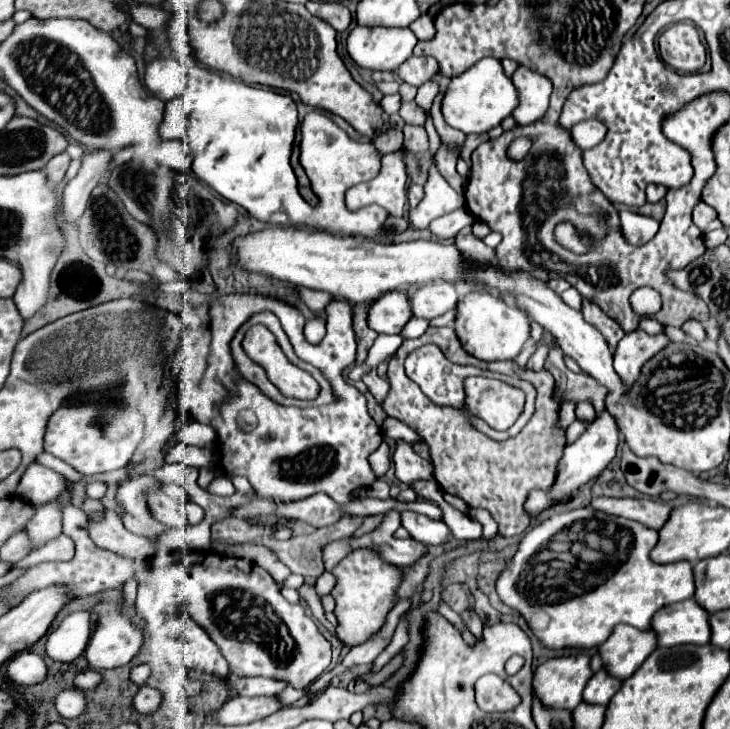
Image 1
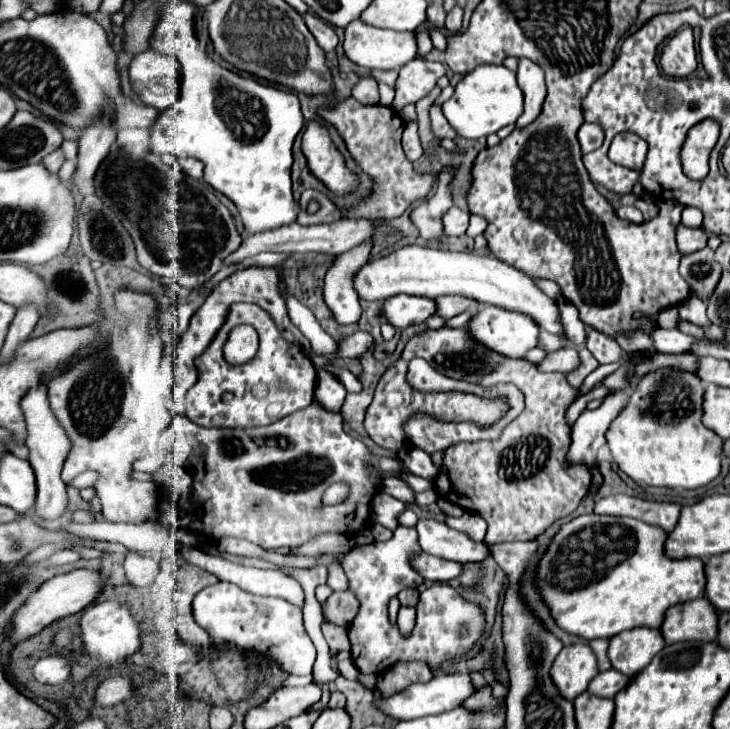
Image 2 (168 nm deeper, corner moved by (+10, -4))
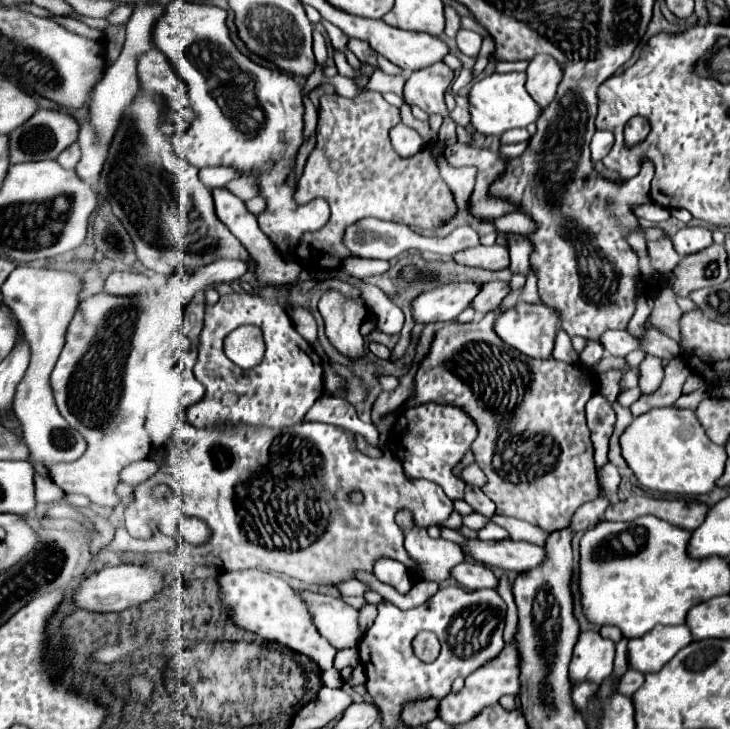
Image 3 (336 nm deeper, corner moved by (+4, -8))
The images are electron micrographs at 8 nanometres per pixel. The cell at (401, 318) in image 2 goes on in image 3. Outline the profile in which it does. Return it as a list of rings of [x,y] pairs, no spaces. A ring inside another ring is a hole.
[[[458,282],[422,292],[412,302],[414,318],[416,322],[422,324],[456,320],[458,314],[470,304],[470,300],[474,300],[480,288],[482,288],[480,282]]]

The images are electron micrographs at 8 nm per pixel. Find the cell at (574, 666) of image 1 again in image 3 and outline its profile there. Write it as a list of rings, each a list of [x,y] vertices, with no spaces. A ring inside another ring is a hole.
[[[598,630],[582,632],[570,662],[570,680],[592,680],[602,684],[606,676],[612,674],[616,644],[610,638],[602,638]]]

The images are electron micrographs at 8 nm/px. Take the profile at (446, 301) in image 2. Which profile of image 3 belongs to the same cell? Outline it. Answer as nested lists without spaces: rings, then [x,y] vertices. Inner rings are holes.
[[[494,280],[494,282],[486,282],[480,290],[480,294],[472,300],[472,308],[482,316],[482,314],[488,314],[488,312],[496,312],[498,306],[502,304],[502,300],[510,294],[510,282],[500,282],[500,280]]]

